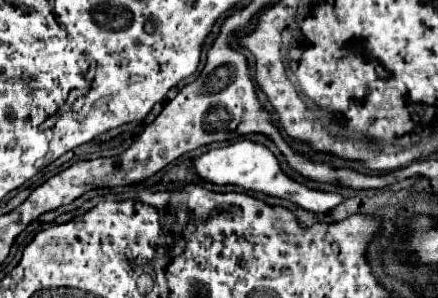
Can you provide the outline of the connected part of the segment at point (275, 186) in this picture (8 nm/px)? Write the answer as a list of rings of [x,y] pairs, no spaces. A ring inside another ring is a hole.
[[[248,139],[226,145],[226,147],[218,147],[218,149],[210,149],[208,153],[196,157],[192,161],[196,175],[206,181],[206,183],[214,183],[214,185],[236,185],[242,187],[244,191],[256,191],[256,193],[264,193],[268,197],[280,197],[280,199],[288,199],[294,205],[312,211],[312,213],[326,213],[330,209],[334,209],[336,205],[342,203],[342,197],[338,193],[324,193],[324,191],[316,191],[316,189],[308,189],[300,183],[296,183],[294,179],[286,177],[280,169],[278,159],[260,143],[252,143]]]

